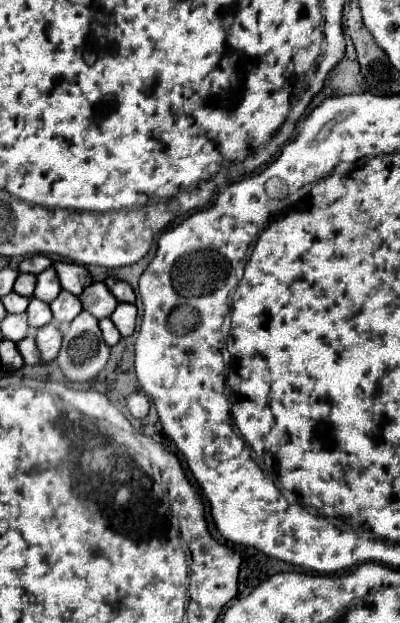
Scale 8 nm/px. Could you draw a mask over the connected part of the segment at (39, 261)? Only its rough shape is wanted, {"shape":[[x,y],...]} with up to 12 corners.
{"shape":[[30,256],[20,264],[20,272],[40,274],[52,266],[48,256]]}

